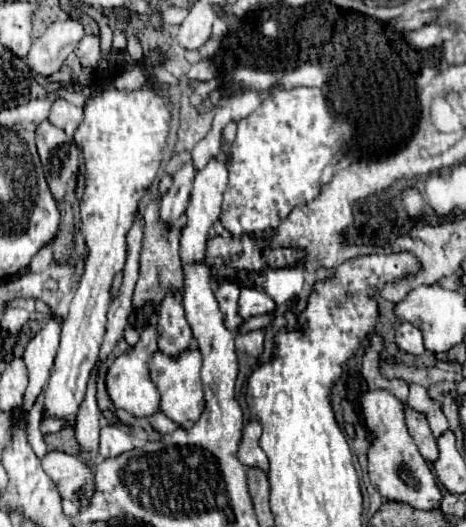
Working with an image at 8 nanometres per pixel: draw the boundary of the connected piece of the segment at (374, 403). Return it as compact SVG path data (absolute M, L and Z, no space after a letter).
M383 389L369 391L361 397L363 403L363 417L369 427L369 431L375 435L373 445L369 449L369 479L371 485L377 485L379 493L385 499L407 503L413 509L433 511L441 505L441 489L435 483L435 477L427 465L427 461L417 451L413 439L407 433L405 421L403 421L403 405Z

